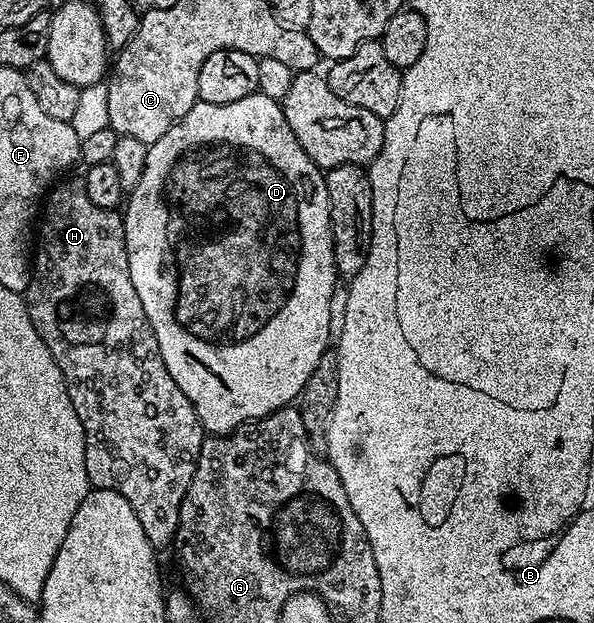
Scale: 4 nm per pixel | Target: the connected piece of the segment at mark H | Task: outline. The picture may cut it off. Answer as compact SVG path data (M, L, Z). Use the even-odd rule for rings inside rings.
M63 180L48 193L45 205L41 210L41 221L37 226L37 249L33 254L33 269L31 285L25 291L27 311L41 336L41 340L49 348L49 352L57 360L61 372L67 378L69 400L73 400L73 408L77 412L77 420L81 420L83 430L87 433L87 447L85 448L85 472L88 483L96 490L112 490L125 500L137 512L137 520L141 520L141 528L145 528L145 536L149 536L149 544L156 548L171 546L181 516L181 500L185 500L185 492L193 480L193 472L197 468L197 460L201 452L201 444L205 437L202 424L199 423L197 412L177 388L177 380L169 376L169 368L165 368L165 360L161 360L161 352L157 348L157 336L149 324L149 316L145 316L145 308L141 308L141 296L137 296L137 288L133 288L133 276L129 276L129 256L125 246L127 228L125 218L119 210L97 208L93 200L85 192L82 181L67 182Z

